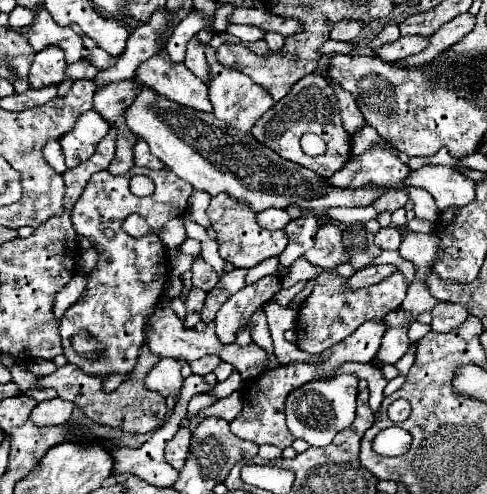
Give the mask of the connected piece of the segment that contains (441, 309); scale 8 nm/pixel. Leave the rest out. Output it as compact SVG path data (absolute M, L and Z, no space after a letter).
M438 302L432 308L432 316L434 316L434 320L432 320L434 332L452 332L470 316L470 312L462 304Z

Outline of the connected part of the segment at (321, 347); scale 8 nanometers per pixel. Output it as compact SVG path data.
M324 270L316 278L312 294L304 300L304 304L298 310L298 318L296 318L298 342L296 342L296 346L308 354L318 354L318 352L328 350L336 342L350 336L366 320L384 320L388 312L398 310L406 296L406 288L408 286L404 282L402 272L394 272L390 278L382 280L380 284L352 290L352 288L348 288L346 278L342 278L338 272Z

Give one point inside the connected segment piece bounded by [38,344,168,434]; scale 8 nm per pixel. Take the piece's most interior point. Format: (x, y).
(132, 408)

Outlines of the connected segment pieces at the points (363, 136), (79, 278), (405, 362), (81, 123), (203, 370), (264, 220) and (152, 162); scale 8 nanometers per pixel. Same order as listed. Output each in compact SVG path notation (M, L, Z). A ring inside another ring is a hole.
M366 125L361 133L352 140L351 153L353 155L360 155L376 144L388 144L391 148L394 148L376 133L373 127Z
M74 274L72 280L56 294L54 308L52 308L56 320L60 320L60 316L66 312L66 308L72 306L80 298L80 294L84 292L84 286L86 286L86 276L84 274Z
M412 343L408 352L395 364L400 375L406 376L415 362L416 343Z
M88 110L86 114L82 114L76 120L74 128L60 138L66 166L74 168L80 162L88 160L96 152L98 142L108 134L108 130L110 130L110 124L106 124L106 120L98 116L98 112Z
M204 356L204 358L198 358L196 362L190 362L190 368L194 374L204 376L204 374L210 374L218 366L218 362L220 362L218 356Z
M270 208L270 210L264 210L256 216L258 220L258 226L266 228L266 230L282 230L288 222L290 222L290 216L286 210L278 210L278 208Z
M144 140L136 142L136 146L134 146L134 162L136 162L138 166L148 166L148 168L152 168L152 170L162 170L162 168L164 168L162 160L158 160L158 158L150 152L150 148L148 148L148 144L146 144Z

